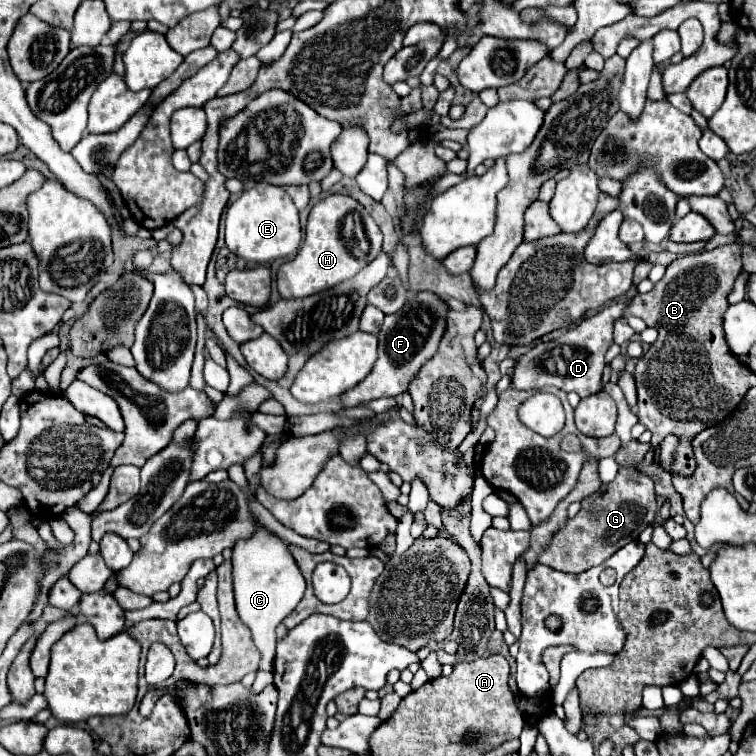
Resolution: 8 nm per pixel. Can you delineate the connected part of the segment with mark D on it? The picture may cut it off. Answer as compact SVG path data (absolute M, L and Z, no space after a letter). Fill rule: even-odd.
M612 303L610 307L604 307L596 315L584 319L580 325L560 335L556 341L538 343L528 353L520 355L510 373L512 389L524 391L524 389L540 389L544 385L552 385L562 391L576 391L580 397L588 397L602 391L604 357L614 341L612 323L614 319L622 317L622 307L626 307L626 303Z

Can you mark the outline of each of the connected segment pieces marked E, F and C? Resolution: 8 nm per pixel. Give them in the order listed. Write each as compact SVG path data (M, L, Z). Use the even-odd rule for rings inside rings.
M268 185L264 189L248 189L226 211L226 247L250 263L268 265L276 259L292 257L302 241L298 209L286 195L284 187Z
M432 291L416 293L414 299L410 299L398 313L386 315L386 321L382 325L382 331L378 333L380 347L378 347L378 361L370 375L358 383L358 387L350 389L346 395L342 395L344 407L356 407L362 401L378 399L378 397L396 397L408 391L408 385L418 375L420 367L432 359L438 351L438 343L442 341L446 333L446 315L450 307L444 299L440 299Z
M260 525L252 537L236 541L232 549L232 581L238 615L250 627L254 643L262 653L260 669L272 671L276 649L274 629L300 603L306 589L306 581L296 561L292 559L288 545L264 525Z

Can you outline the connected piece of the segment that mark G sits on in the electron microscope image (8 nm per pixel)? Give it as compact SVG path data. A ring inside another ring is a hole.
M622 467L612 483L604 483L594 495L582 499L582 509L578 511L578 515L574 519L568 519L566 527L554 535L550 545L540 553L538 563L556 567L558 571L566 571L566 573L582 573L594 565L602 565L620 547L624 547L626 543L636 539L644 531L644 527L648 523L652 523L654 519L656 519L656 493L654 493L652 479L640 471Z

